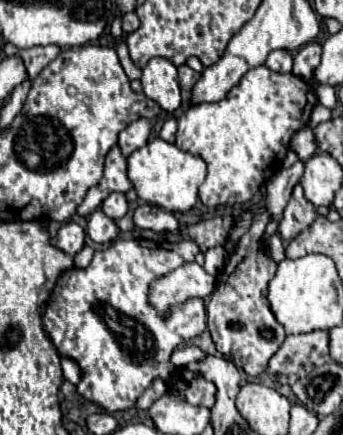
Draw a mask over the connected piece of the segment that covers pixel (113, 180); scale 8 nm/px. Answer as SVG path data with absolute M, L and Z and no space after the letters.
M113 145L105 157L105 175L99 181L99 185L95 189L89 189L87 197L83 199L83 203L79 205L76 213L80 216L86 217L89 213L93 213L101 201L115 193L115 191L129 191L131 189L131 181L127 177L127 159L123 157L119 145Z

